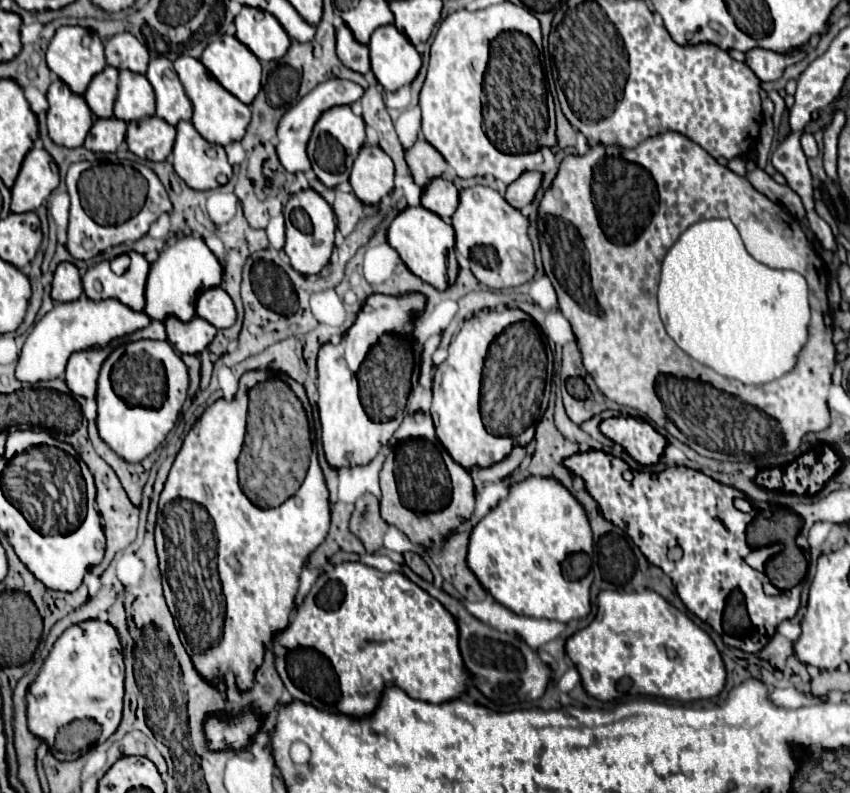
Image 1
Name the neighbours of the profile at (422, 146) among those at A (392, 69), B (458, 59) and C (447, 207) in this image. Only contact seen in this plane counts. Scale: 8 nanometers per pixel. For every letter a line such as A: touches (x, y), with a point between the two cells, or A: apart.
A: apart
B: touches (438, 151)
C: touches (434, 177)

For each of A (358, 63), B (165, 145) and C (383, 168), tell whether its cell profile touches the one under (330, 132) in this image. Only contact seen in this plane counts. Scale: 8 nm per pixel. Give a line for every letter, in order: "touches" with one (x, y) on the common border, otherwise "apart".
A: apart
B: apart
C: touches (353, 161)

